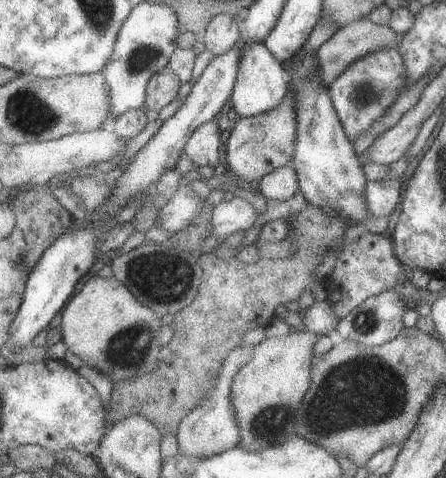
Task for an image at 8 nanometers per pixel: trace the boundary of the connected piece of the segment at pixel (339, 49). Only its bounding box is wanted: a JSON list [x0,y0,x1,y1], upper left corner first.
[319,18,403,88]

